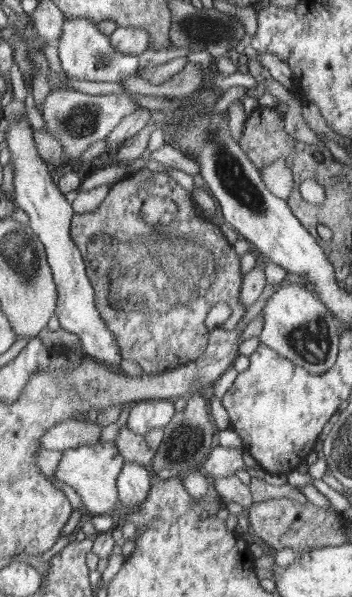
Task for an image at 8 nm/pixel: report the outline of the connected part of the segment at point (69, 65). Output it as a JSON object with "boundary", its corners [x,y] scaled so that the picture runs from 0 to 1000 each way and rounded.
{"boundary":[[[179,27],[185,40],[162,77],[173,111],[190,129],[222,136],[341,137],[392,122],[392,95],[330,85],[310,60],[278,52],[259,32]]]}

